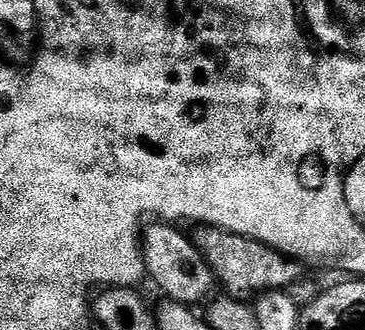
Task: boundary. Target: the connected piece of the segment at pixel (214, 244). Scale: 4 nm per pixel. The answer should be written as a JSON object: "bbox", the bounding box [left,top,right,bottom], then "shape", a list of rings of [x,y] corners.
{"bbox":[194,226,302,300],"shape":[[[200,226],[195,229],[194,243],[212,268],[213,277],[224,287],[223,291],[235,300],[259,297],[261,292],[287,290],[302,276],[301,261],[279,252],[269,244],[263,244],[249,236],[231,232],[225,228]]]}

